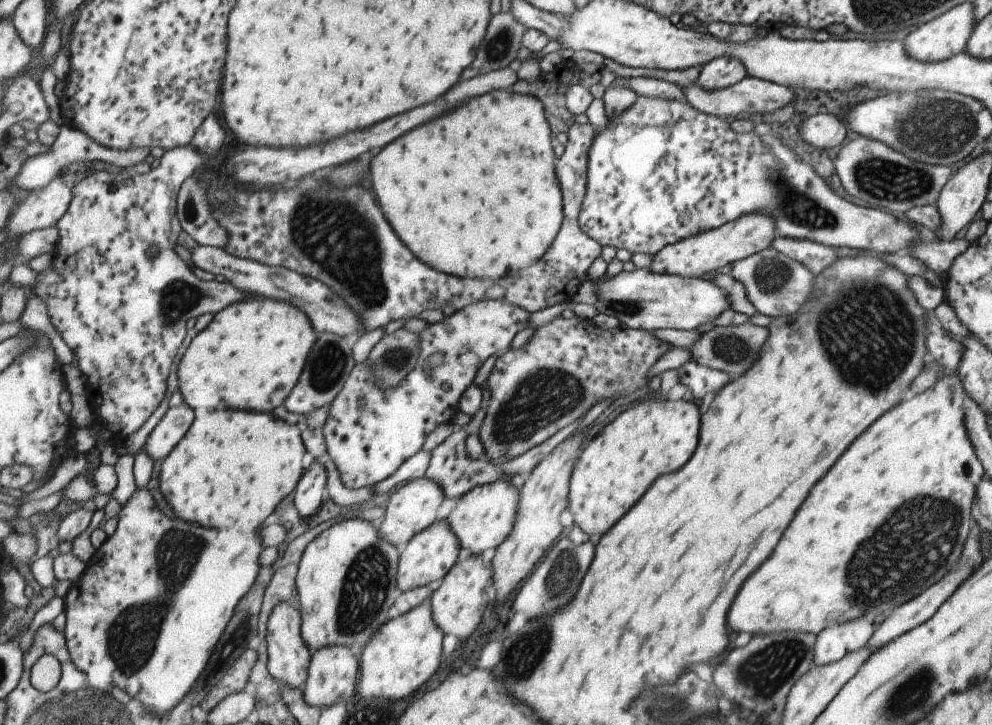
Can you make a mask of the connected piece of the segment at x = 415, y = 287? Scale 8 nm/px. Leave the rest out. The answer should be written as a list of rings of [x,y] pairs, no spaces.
[[[575,123],[569,128],[568,143],[565,145],[560,162],[557,163],[557,176],[564,194],[564,222],[560,234],[556,236],[550,250],[534,265],[516,275],[504,276],[505,280],[501,278],[495,282],[491,280],[475,282],[471,278],[449,276],[431,268],[423,260],[419,260],[391,228],[375,196],[361,185],[345,189],[343,192],[341,187],[328,181],[331,175],[329,168],[303,178],[299,181],[301,182],[299,186],[289,186],[289,190],[283,190],[283,186],[280,186],[281,190],[278,188],[273,192],[271,190],[237,190],[234,182],[224,176],[222,179],[225,182],[224,190],[230,195],[234,205],[213,207],[210,204],[210,208],[212,215],[229,235],[226,244],[227,252],[240,259],[249,259],[272,267],[281,266],[284,269],[297,271],[303,276],[313,276],[322,280],[337,291],[338,295],[344,296],[346,303],[349,303],[362,316],[364,332],[387,326],[393,320],[419,316],[428,308],[445,310],[447,306],[451,306],[456,312],[481,301],[503,301],[524,308],[528,313],[537,312],[566,300],[573,300],[582,283],[588,279],[589,268],[601,256],[602,244],[591,238],[580,225],[581,209],[588,187],[589,155],[599,133],[599,130],[589,123]]]

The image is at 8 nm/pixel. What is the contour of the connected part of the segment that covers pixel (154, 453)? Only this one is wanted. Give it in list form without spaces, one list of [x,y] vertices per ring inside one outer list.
[[[182,402],[176,407],[171,407],[149,435],[145,446],[148,448],[148,453],[155,460],[164,461],[185,438],[193,422],[195,412],[187,403]]]

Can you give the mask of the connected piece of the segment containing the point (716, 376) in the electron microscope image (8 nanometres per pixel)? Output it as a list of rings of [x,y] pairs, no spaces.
[[[692,360],[684,363],[678,371],[680,382],[687,386],[687,397],[690,398],[703,398],[707,392],[719,390],[729,378],[733,378],[708,366],[698,365]]]

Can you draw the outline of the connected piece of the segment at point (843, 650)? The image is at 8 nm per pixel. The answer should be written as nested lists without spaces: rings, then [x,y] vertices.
[[[865,616],[834,624],[816,634],[813,645],[813,665],[822,665],[842,659],[848,652],[865,646],[876,626]]]

